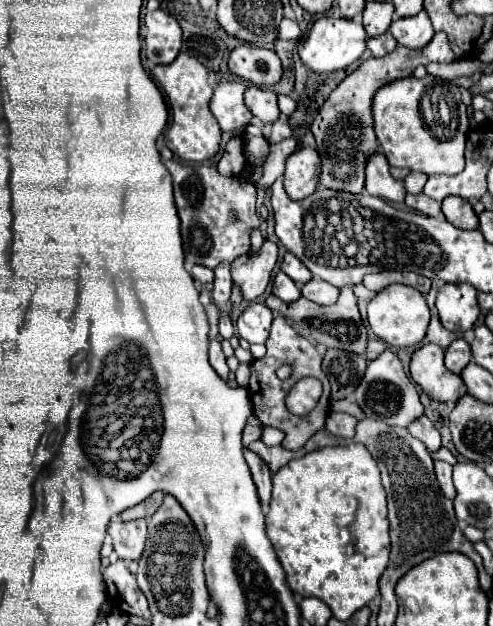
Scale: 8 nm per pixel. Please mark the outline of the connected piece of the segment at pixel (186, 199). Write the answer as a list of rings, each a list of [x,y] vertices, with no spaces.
[[[168,160],[166,168],[172,174],[174,182],[174,200],[178,208],[178,216],[182,220],[182,242],[184,242],[184,254],[188,264],[202,264],[208,268],[216,268],[222,262],[234,262],[238,256],[244,256],[250,252],[250,234],[252,230],[260,228],[260,222],[256,213],[257,189],[254,184],[242,180],[242,178],[224,178],[218,174],[214,166],[204,164],[180,164],[176,160]]]

